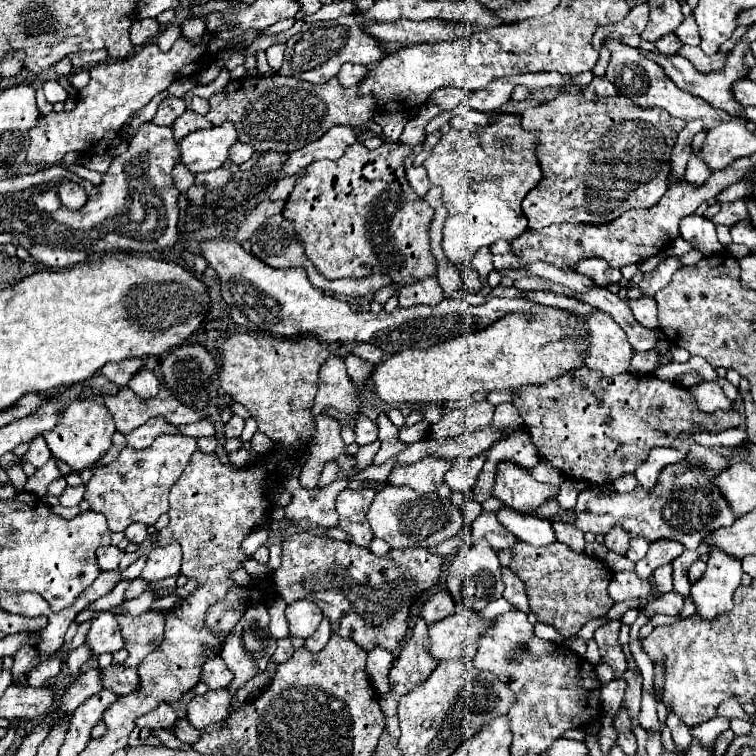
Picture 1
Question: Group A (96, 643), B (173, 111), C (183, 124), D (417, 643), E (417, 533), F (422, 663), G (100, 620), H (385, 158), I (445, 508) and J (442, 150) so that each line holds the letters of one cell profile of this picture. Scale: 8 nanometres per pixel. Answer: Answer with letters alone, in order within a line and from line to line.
A G
B
C
D F
E I
H
J

